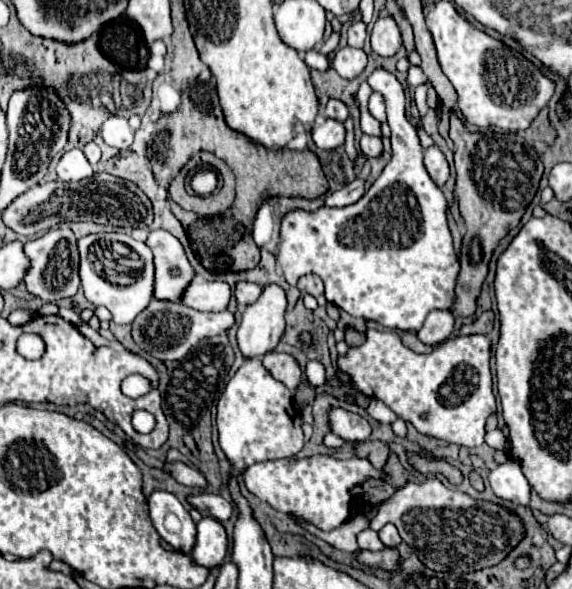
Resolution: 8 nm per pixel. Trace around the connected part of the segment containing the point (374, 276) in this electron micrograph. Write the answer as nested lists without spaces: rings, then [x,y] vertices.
[[[374,70],[368,84],[386,100],[392,130],[390,162],[364,196],[350,206],[286,212],[276,260],[290,286],[296,286],[298,278],[308,272],[318,274],[326,286],[326,300],[350,316],[376,320],[400,332],[416,332],[432,310],[452,306],[460,264],[446,224],[448,204],[422,164],[422,146],[404,110],[402,84],[386,70]]]

